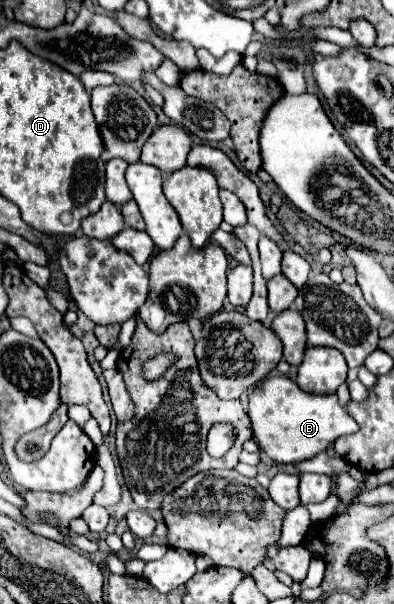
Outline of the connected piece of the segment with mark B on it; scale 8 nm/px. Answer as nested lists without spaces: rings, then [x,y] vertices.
[[[284,375],[266,377],[252,389],[248,415],[252,439],[276,463],[300,463],[326,451],[326,447],[338,437],[358,431],[358,423],[340,407],[334,393],[304,393],[292,379]]]

